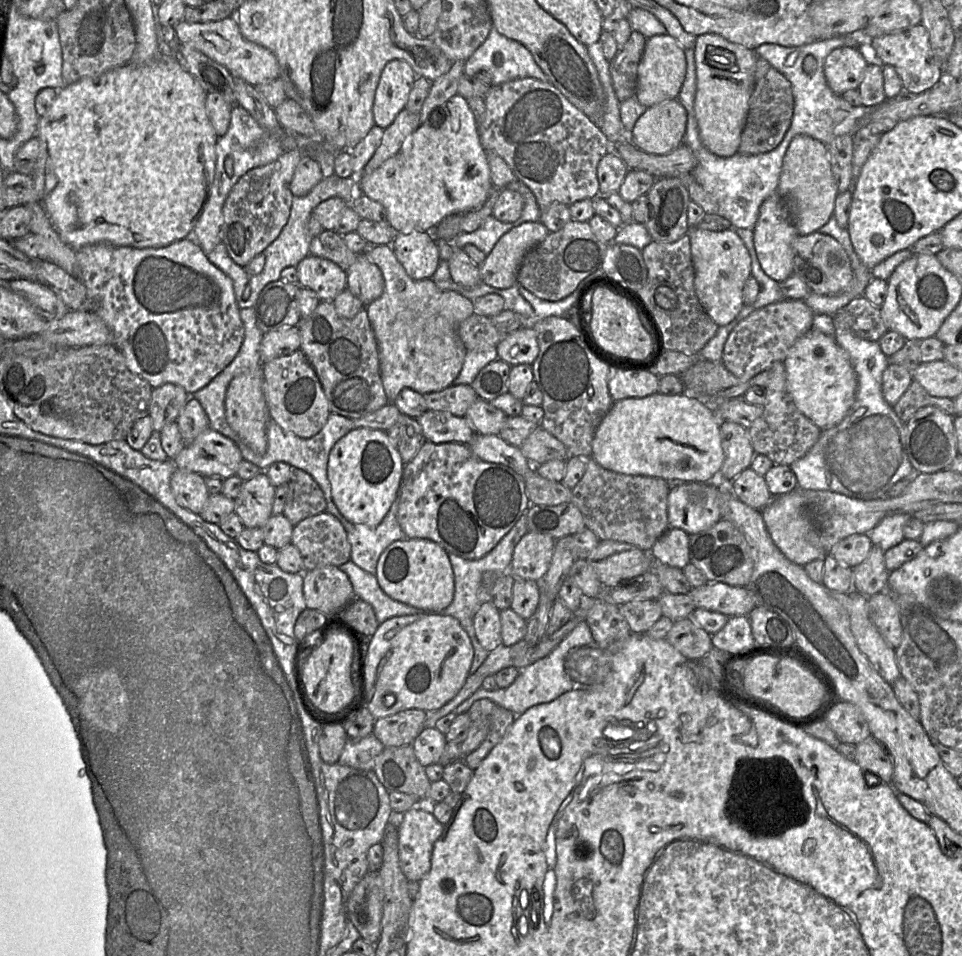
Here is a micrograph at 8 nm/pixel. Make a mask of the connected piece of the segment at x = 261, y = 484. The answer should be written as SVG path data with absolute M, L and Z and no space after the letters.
M265 472L245 481L234 499L234 512L247 528L262 528L272 515L275 488Z

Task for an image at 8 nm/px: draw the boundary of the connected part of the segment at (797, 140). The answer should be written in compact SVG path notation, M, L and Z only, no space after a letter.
M798 134L791 140L784 155L777 188L800 235L818 231L834 213L838 192L832 174L827 145L809 135Z

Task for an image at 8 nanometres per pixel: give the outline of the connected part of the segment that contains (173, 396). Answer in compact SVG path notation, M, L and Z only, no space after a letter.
M171 383L154 388L149 407L153 430L160 432L167 424L176 421L188 396L190 394L185 389Z

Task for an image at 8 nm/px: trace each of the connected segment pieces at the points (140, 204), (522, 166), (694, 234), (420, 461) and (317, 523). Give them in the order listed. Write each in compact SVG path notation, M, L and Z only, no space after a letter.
M159 57L144 63L127 62L99 76L65 85L58 91L47 113L39 117L36 133L40 142L39 155L31 177L48 218L65 243L73 249L99 243L145 249L162 248L191 236L209 198L216 169L216 143L219 137L206 112L206 97L207 92L175 57Z
M531 77L516 79L491 86L484 102L485 114L478 125L482 146L503 158L518 180L534 193L541 211L552 203L569 206L576 201L600 196L597 166L612 145L597 124L570 103L554 85Z
M691 226L688 234L694 266L694 287L700 304L719 326L732 322L744 307L743 290L751 275L751 257L734 228L710 231Z
M426 441L411 461L404 465L402 480L398 494L397 521L406 538L428 539L439 544L447 553L455 554L466 560L478 560L489 553L498 542L511 530L518 519L530 506L526 495L526 485L522 476L511 468L498 464L486 462L479 459L471 450L469 445L449 442L434 444Z
M324 511L308 517L293 527L291 536L293 544L303 559L304 571L310 571L321 566L340 566L350 560L351 546L340 521Z

